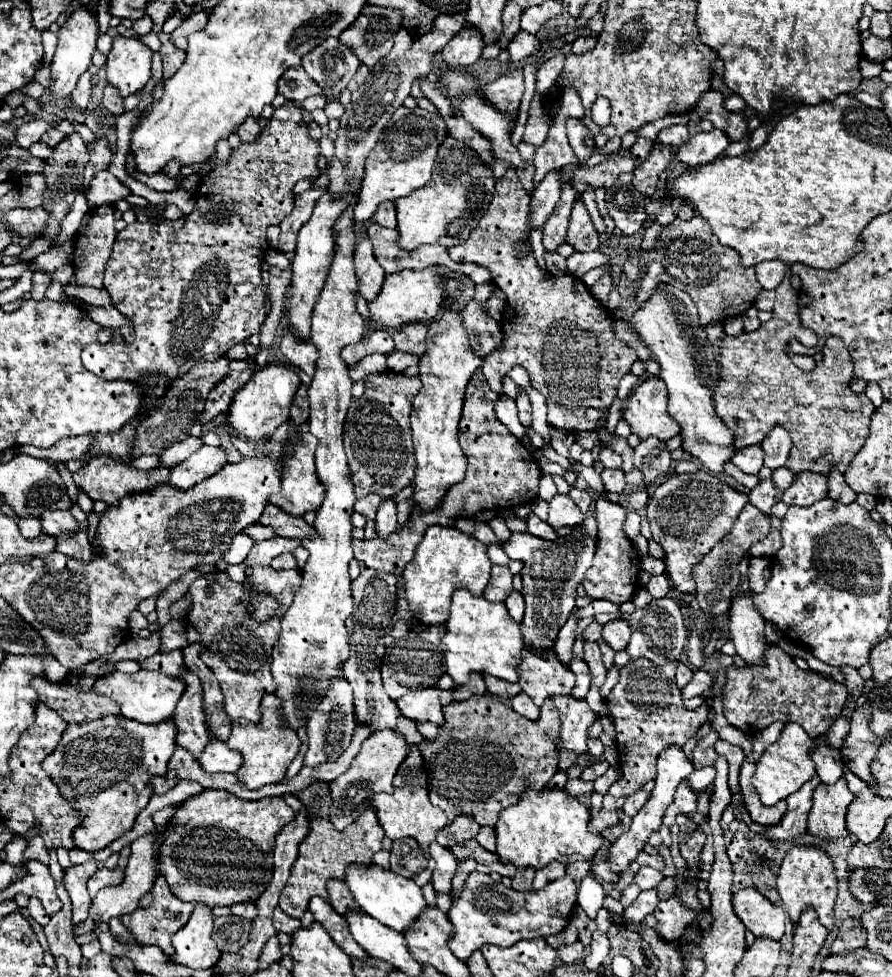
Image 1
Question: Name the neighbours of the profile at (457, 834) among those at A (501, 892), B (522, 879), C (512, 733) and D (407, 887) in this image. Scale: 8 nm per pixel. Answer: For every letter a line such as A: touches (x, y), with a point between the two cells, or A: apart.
A: apart
B: apart
C: touches (467, 816)
D: apart

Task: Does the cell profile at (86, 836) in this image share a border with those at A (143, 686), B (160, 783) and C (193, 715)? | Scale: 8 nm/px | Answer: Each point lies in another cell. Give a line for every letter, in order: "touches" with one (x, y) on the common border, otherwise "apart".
A: touches (144, 723)
B: touches (150, 780)
C: touches (176, 731)

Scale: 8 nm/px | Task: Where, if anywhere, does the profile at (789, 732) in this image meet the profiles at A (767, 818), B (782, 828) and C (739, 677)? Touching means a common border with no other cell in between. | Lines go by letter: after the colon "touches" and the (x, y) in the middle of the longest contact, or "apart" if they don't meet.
A: touches (758, 794)
B: touches (801, 785)
C: touches (801, 728)

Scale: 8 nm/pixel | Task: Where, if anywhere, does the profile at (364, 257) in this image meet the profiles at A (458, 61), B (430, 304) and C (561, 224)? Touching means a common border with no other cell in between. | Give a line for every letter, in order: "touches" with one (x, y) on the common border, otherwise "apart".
A: apart
B: touches (379, 291)
C: apart

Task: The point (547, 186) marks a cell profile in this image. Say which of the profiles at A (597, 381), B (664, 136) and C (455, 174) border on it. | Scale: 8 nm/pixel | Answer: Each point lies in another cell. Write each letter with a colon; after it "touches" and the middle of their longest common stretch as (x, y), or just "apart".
A: touches (529, 213)
B: apart
C: apart

